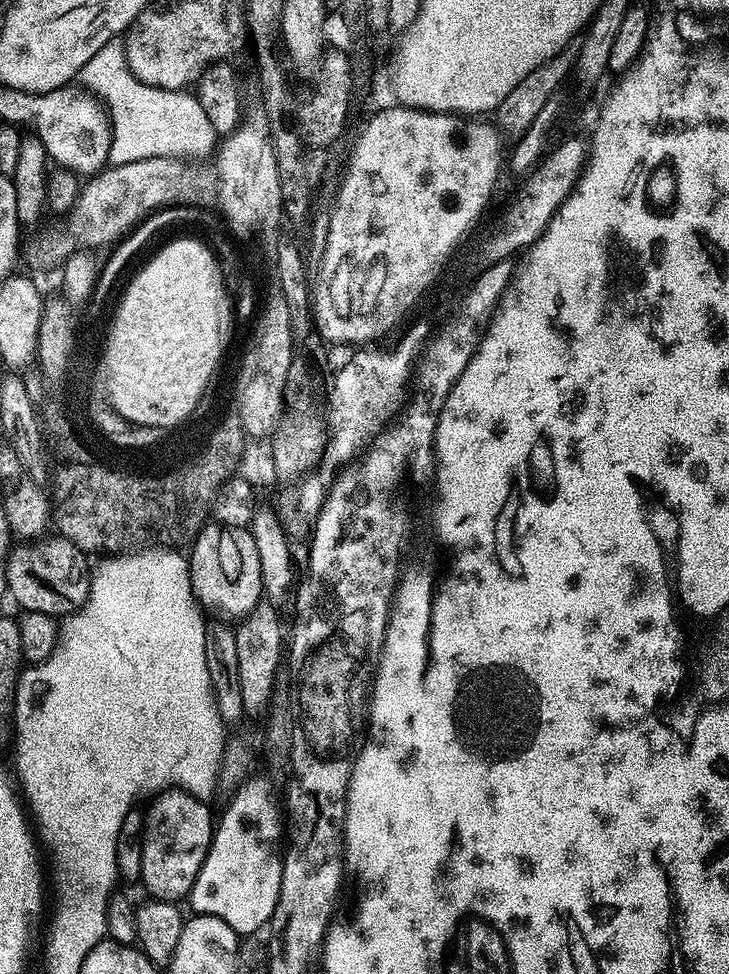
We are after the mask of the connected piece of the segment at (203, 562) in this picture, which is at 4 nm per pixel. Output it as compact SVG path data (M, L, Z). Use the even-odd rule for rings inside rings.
M224 522L216 523L220 524L209 523L201 528L191 547L188 569L192 593L205 609L217 608L235 618L243 618L264 596L258 546L254 546L254 538L247 527L235 528Z

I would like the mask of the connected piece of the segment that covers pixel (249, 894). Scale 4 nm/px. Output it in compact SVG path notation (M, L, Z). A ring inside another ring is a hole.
M249 778L235 789L232 802L225 810L221 820L215 825L212 833L212 845L204 855L204 864L200 867L198 878L190 893L193 913L201 916L222 918L241 937L256 932L267 925L278 906L278 894L282 886L282 812L276 809L272 790L264 780Z

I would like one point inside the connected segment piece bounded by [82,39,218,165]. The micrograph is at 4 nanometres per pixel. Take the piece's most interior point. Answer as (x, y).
(147, 122)

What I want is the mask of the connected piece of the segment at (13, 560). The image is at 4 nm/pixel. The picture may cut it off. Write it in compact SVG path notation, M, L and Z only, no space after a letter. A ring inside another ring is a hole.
M48 534L17 544L20 545L9 551L2 576L20 610L63 618L88 601L88 591L92 585L89 557L74 546L72 539L64 534Z

